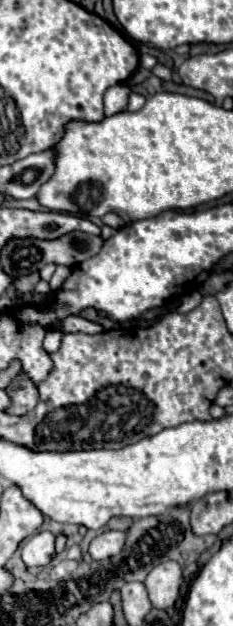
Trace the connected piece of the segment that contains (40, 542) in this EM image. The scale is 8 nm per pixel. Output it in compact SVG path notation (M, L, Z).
M37 532L23 546L23 562L31 566L47 566L55 558L55 534Z

